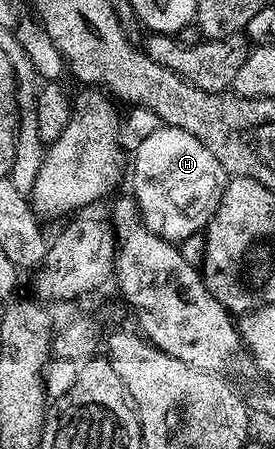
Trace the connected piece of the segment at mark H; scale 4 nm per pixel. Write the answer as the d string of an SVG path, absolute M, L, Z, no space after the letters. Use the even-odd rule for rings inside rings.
M161 125L134 151L129 178L141 219L157 236L180 243L202 232L218 208L229 174L211 149L191 133L174 126Z

